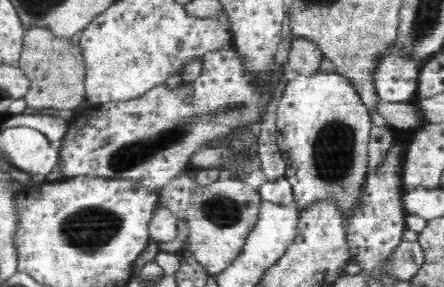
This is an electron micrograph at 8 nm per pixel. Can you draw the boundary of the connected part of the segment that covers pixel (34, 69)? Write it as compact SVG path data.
M47 26L25 27L23 48L17 65L29 82L29 90L23 97L27 107L51 107L58 111L68 111L77 109L82 101L86 101L87 65L84 63L82 49L79 44L72 44L69 38L56 36Z

